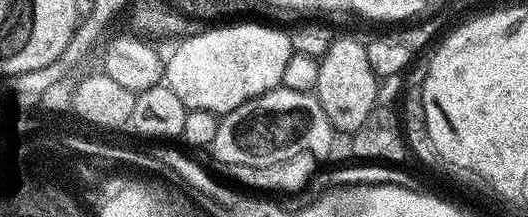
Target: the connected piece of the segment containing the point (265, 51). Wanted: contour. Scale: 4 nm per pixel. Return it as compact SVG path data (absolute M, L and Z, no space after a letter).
M247 21L244 25L219 25L216 29L207 27L203 33L184 37L180 45L165 61L165 84L174 95L181 99L188 110L204 109L216 115L222 115L241 107L249 99L260 97L270 89L282 86L285 75L285 63L289 63L293 52L291 38L286 32L274 29L271 25L254 25Z

